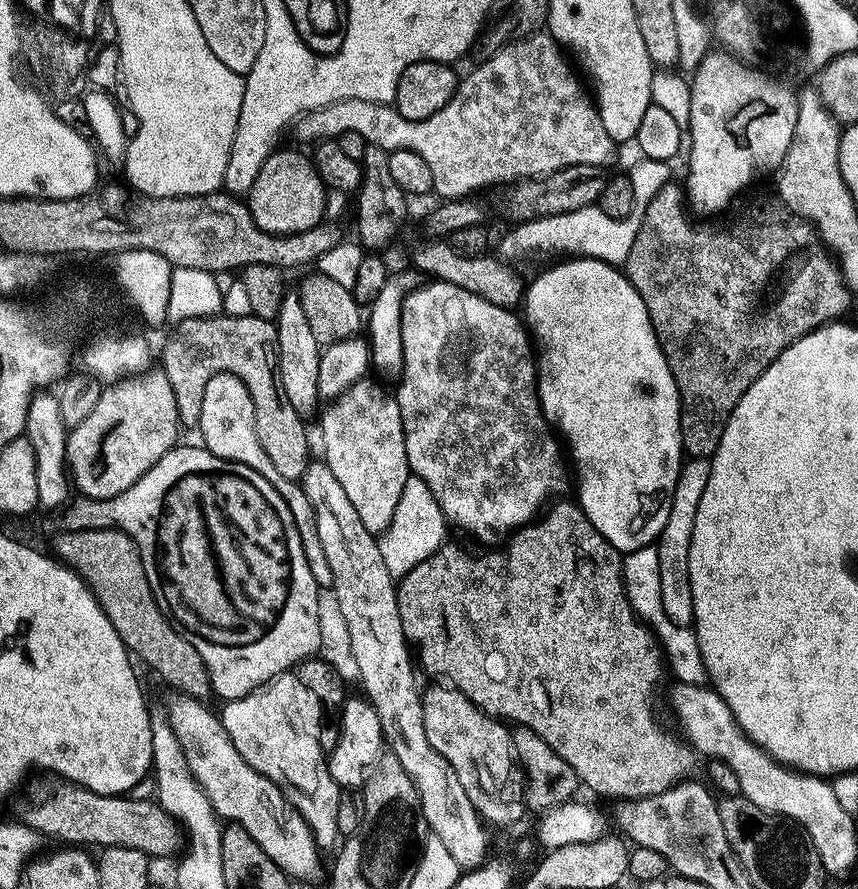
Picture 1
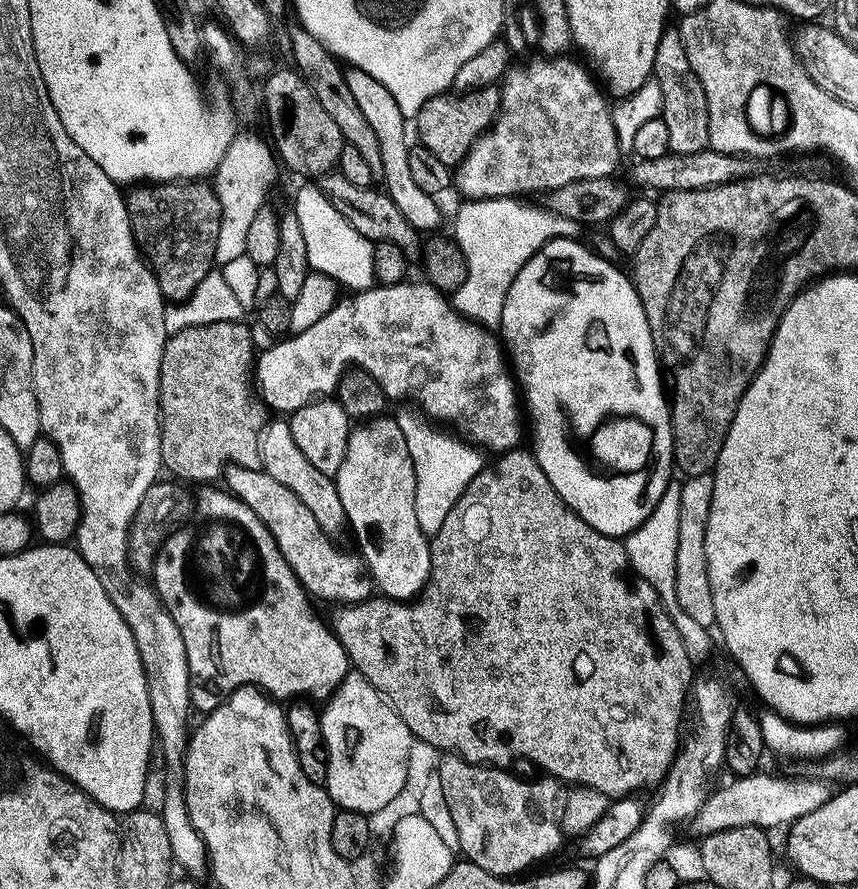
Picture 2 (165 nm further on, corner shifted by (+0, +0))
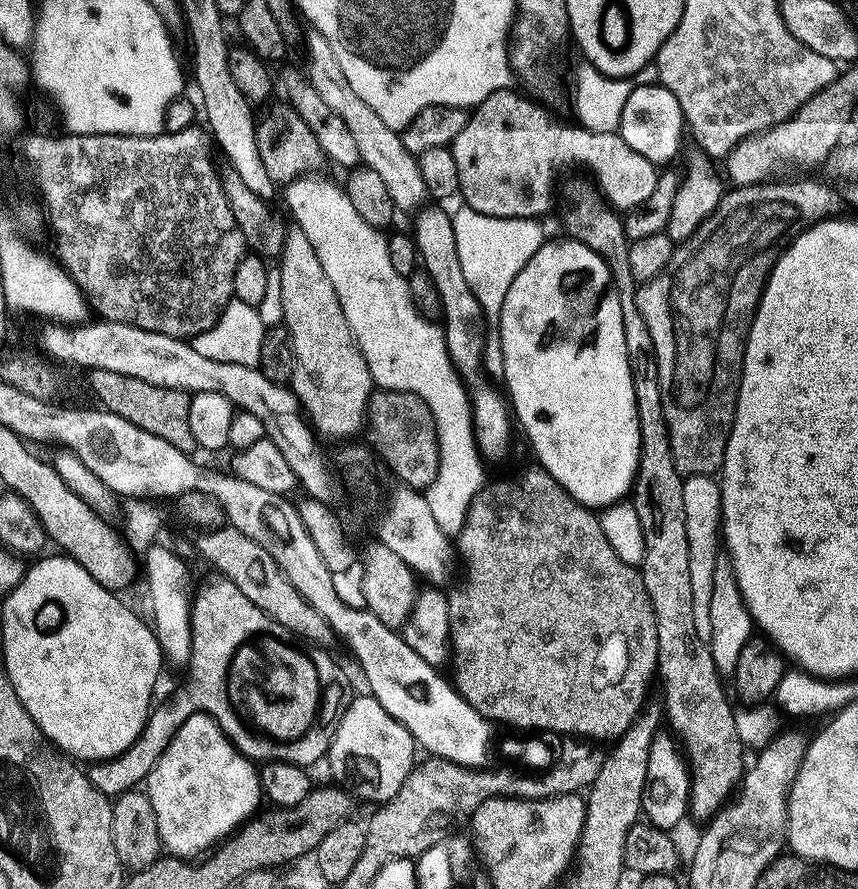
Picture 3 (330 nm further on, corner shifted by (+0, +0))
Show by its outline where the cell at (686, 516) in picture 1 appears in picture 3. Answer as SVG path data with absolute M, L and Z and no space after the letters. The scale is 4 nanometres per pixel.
M689 476L684 484L683 501L686 504L686 531L689 534L695 625L702 641L711 645L714 625L710 622L710 605L714 598L714 569L722 554L722 525L724 523L722 484L719 479L710 476Z

